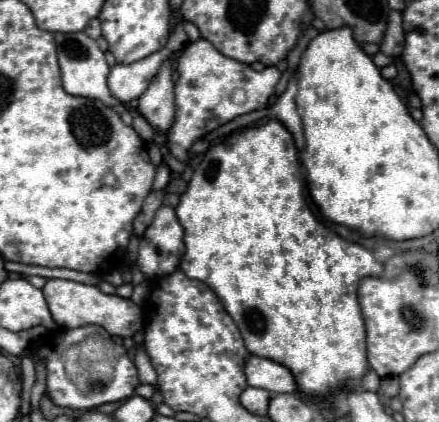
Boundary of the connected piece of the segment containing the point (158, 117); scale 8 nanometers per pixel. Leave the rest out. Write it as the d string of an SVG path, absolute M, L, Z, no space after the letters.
M172 58L164 60L160 72L138 100L140 114L158 130L166 132L174 118L174 82L172 82Z

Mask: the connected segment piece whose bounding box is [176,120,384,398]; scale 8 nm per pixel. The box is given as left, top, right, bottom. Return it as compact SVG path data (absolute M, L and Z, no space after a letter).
M268 120L266 124L262 124L258 128L240 128L232 134L228 134L220 144L214 144L204 154L204 158L198 162L186 192L180 196L180 202L176 206L176 216L184 228L184 254L180 258L180 270L188 278L202 280L218 294L226 312L232 316L232 320L240 328L244 344L250 354L270 358L270 360L290 368L290 372L296 378L298 388L302 390L302 398L304 398L306 394L330 394L340 384L344 384L344 388L348 388L348 390L354 390L360 386L360 378L366 374L368 362L366 362L366 332L364 332L364 320L360 314L360 306L356 300L356 288L364 276L380 276L384 268L382 268L382 262L378 262L370 250L366 250L364 246L360 246L356 242L348 242L348 240L340 238L338 234L330 232L322 222L318 222L314 218L314 214L310 212L310 208L304 202L300 176L302 176L302 170L300 170L294 138L284 128L284 124L280 120Z

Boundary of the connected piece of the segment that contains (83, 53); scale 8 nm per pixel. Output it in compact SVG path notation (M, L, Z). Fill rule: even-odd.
M74 32L74 34L54 34L56 38L56 48L58 48L58 62L60 62L60 74L62 74L62 84L64 90L72 96L82 96L82 98L92 98L100 100L108 106L120 104L108 90L106 78L110 74L110 66L106 64L104 52L98 48L96 40L86 36L84 32Z

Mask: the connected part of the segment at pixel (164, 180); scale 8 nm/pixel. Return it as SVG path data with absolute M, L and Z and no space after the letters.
M160 164L160 166L158 166L158 170L156 170L154 190L160 190L160 188L164 188L164 186L168 184L168 180L170 180L170 168L168 168L168 164Z

